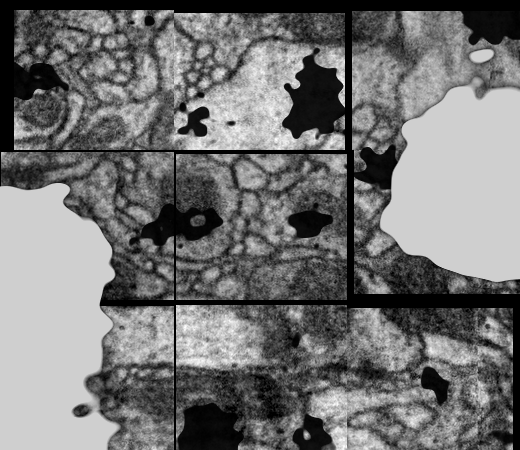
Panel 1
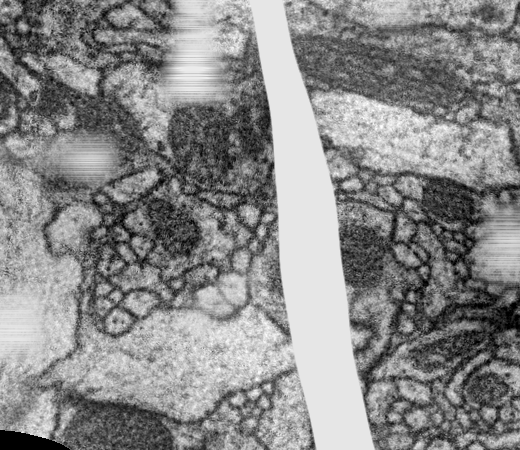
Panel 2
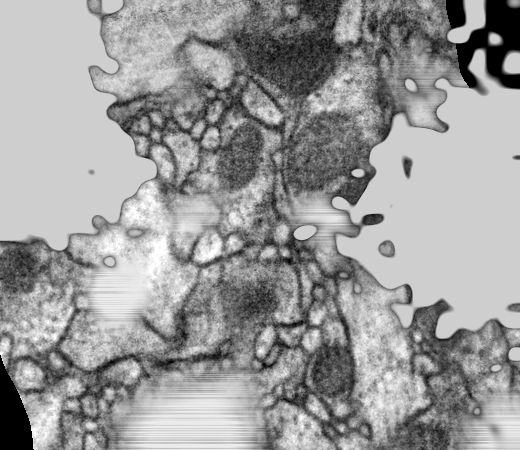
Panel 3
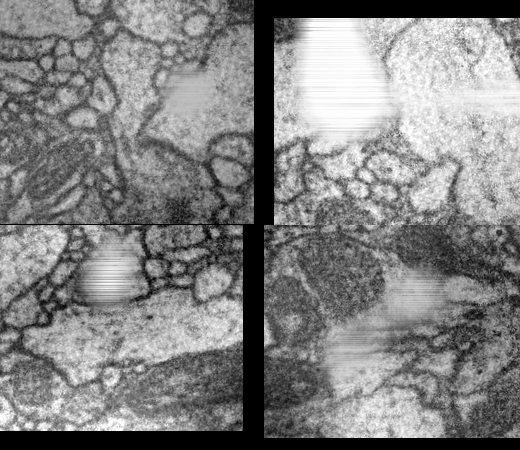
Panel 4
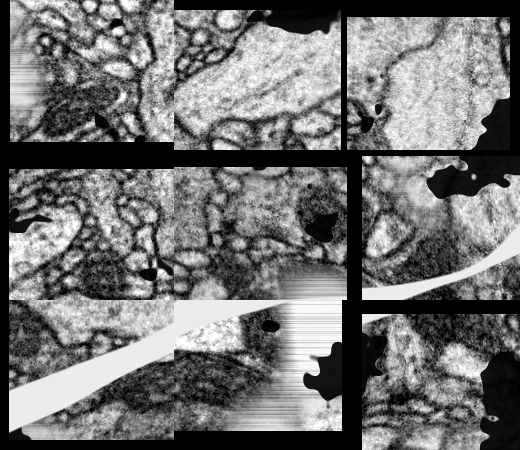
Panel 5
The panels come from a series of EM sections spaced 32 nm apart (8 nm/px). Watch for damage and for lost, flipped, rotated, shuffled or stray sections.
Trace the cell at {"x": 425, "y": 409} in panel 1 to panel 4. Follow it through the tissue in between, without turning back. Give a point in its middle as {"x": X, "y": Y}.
{"x": 442, "y": 362}

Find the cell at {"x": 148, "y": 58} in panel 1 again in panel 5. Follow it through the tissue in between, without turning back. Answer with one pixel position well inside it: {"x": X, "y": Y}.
{"x": 140, "y": 55}

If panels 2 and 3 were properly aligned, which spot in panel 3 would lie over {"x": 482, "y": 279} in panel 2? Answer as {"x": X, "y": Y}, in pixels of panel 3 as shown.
{"x": 267, "y": 422}

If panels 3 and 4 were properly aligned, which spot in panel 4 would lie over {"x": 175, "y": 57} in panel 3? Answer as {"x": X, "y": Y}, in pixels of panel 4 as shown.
{"x": 438, "y": 149}

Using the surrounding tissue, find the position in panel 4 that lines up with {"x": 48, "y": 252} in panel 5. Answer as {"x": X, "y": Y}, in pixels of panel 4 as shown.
{"x": 38, "y": 270}

